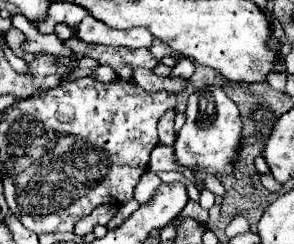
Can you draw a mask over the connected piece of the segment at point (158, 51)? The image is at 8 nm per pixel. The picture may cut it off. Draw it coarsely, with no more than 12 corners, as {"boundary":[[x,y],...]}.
{"boundary":[[167,44],[151,46],[150,51],[158,60],[172,56],[181,56]]}

